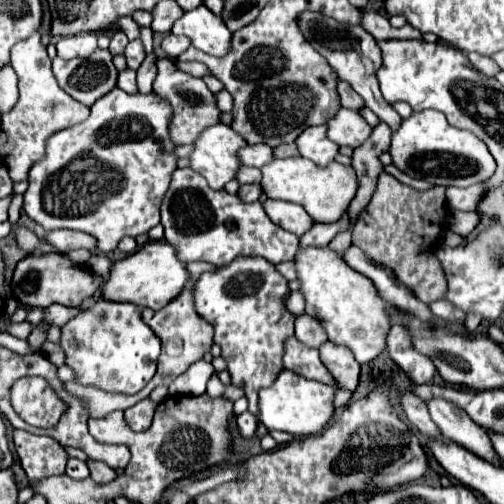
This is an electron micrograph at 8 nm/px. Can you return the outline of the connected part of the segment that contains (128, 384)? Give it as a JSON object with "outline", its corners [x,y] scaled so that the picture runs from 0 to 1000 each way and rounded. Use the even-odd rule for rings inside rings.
{"outline":[[[198,593],[183,613],[167,613],[155,629],[135,637],[123,649],[119,685],[131,696],[131,724],[139,724],[155,744],[155,760],[194,768],[206,776],[254,780],[254,784],[270,784],[294,764],[294,756],[310,740],[310,716],[317,704],[317,677],[306,665],[306,657],[282,637],[278,609],[262,601],[226,601],[210,593]]]}

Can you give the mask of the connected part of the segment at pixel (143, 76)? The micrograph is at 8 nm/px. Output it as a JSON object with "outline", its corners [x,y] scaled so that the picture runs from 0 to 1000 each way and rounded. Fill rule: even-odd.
{"outline":[[[306,105],[290,109],[286,125],[274,137],[274,177],[278,177],[278,185],[298,185],[302,181],[302,161],[310,153],[310,117],[313,113]]]}

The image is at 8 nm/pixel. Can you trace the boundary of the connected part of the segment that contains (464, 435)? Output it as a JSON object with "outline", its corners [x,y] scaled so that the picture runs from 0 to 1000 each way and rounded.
{"outline":[[[853,792],[845,804],[857,823],[857,835],[873,847],[885,871],[909,875],[909,883],[925,883],[925,891],[948,899],[948,907],[956,907],[960,915],[996,927],[996,911],[980,899],[968,859],[948,847],[917,812],[881,792]]]}

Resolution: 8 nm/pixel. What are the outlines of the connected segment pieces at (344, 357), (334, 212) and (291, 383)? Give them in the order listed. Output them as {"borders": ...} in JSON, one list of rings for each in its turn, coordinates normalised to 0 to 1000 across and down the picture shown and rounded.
{"borders":[[[[647,677],[635,692],[635,712],[655,732],[679,772],[706,772],[714,748],[714,720],[702,712],[702,700],[687,692],[687,685],[663,685],[659,677]]],[[[603,312],[544,315],[540,323],[520,331],[520,375],[536,395],[560,395],[599,407],[623,438],[671,438],[671,431],[690,419],[690,407],[702,395],[710,351],[694,327],[687,331],[667,319],[635,331]]],[[[560,736],[552,752],[516,776],[516,831],[532,855],[567,855],[583,867],[635,859],[663,823],[663,768],[603,752],[591,740]]]]}

